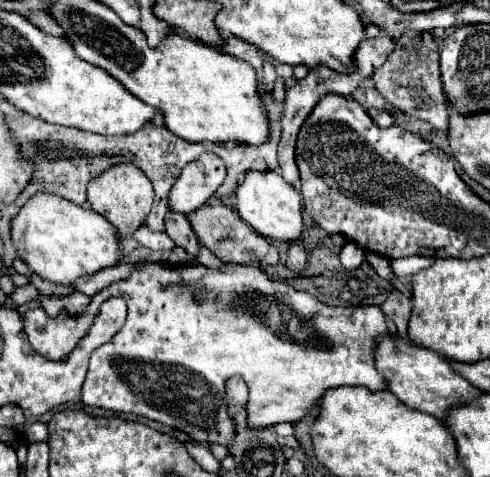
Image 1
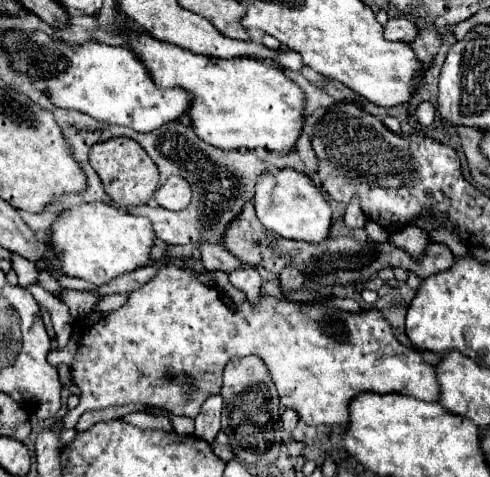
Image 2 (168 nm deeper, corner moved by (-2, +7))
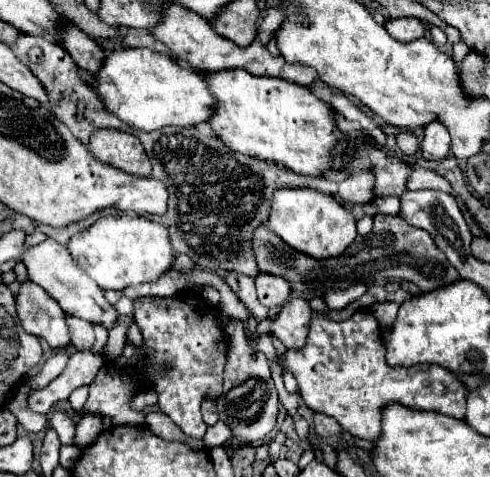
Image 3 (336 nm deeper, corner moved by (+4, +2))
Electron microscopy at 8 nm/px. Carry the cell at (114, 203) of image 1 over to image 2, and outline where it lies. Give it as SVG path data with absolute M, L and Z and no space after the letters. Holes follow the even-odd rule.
M112 138L106 142L94 144L90 150L90 164L98 172L104 190L114 198L114 206L120 210L128 210L130 206L140 206L146 204L156 186L158 186L158 168L152 162L152 158L146 154L146 150L132 138Z

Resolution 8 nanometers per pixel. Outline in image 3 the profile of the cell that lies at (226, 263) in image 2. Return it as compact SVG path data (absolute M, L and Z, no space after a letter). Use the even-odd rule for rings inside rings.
M228 271L224 275L224 281L240 297L240 301L244 301L248 305L248 309L254 315L254 319L260 321L260 319L268 317L268 309L264 305L260 305L258 299L256 299L256 289L254 289L254 279L252 277L240 275L240 273L234 273L234 271Z

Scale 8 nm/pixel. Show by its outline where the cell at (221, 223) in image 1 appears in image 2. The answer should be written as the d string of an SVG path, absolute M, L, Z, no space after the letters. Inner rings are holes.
M248 202L244 206L242 214L228 226L224 242L226 242L226 250L230 254L234 254L236 258L240 258L248 266L256 268L262 264L262 268L266 268L270 272L282 272L284 268L292 266L298 272L304 272L306 280L320 284L320 286L334 286L334 284L346 286L346 284L354 284L354 282L364 282L364 280L376 276L382 268L404 268L408 272L418 274L420 278L428 278L428 276L438 274L438 272L442 272L454 264L452 252L444 244L438 244L432 240L428 242L426 252L420 260L412 260L412 256L408 256L408 252L404 252L396 244L390 244L390 240L374 242L372 244L372 256L370 256L370 244L364 244L352 236L332 238L332 240L324 240L318 244L286 240L286 238L278 236L276 232L270 232L268 228L264 228L260 224L252 202Z

